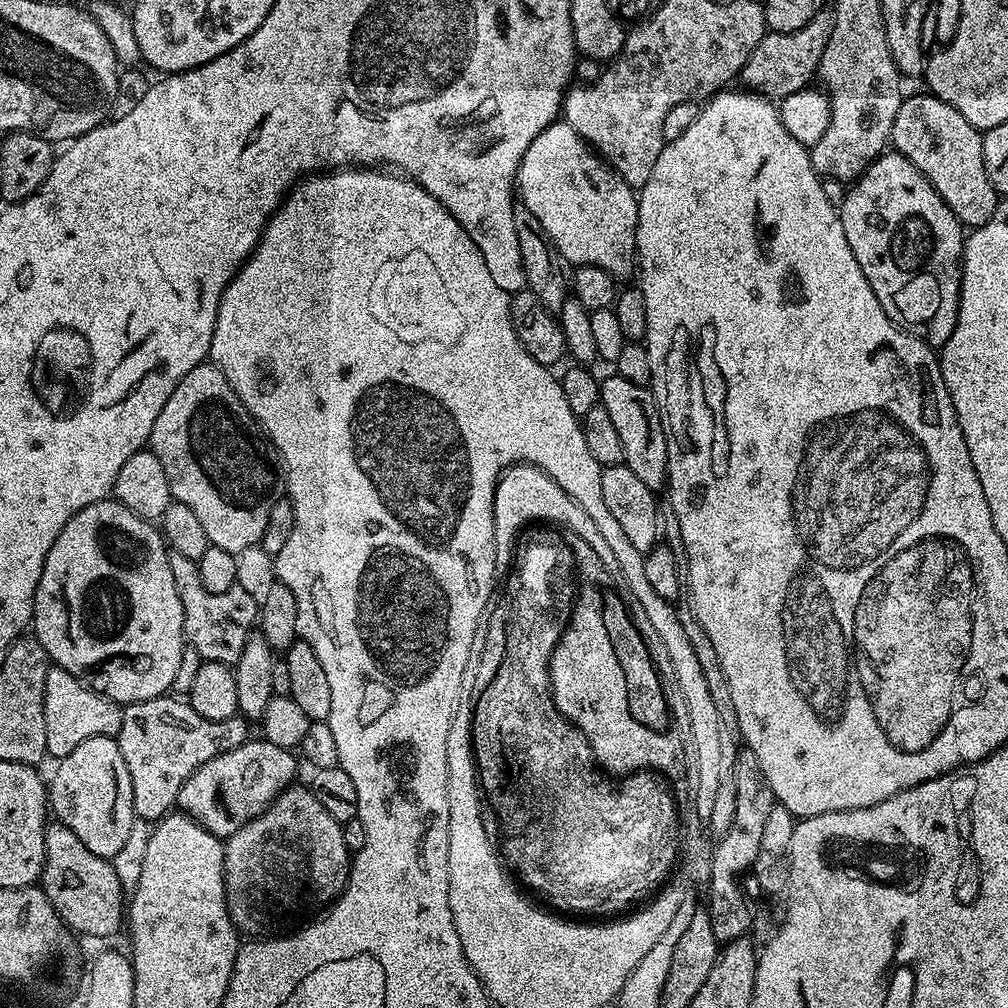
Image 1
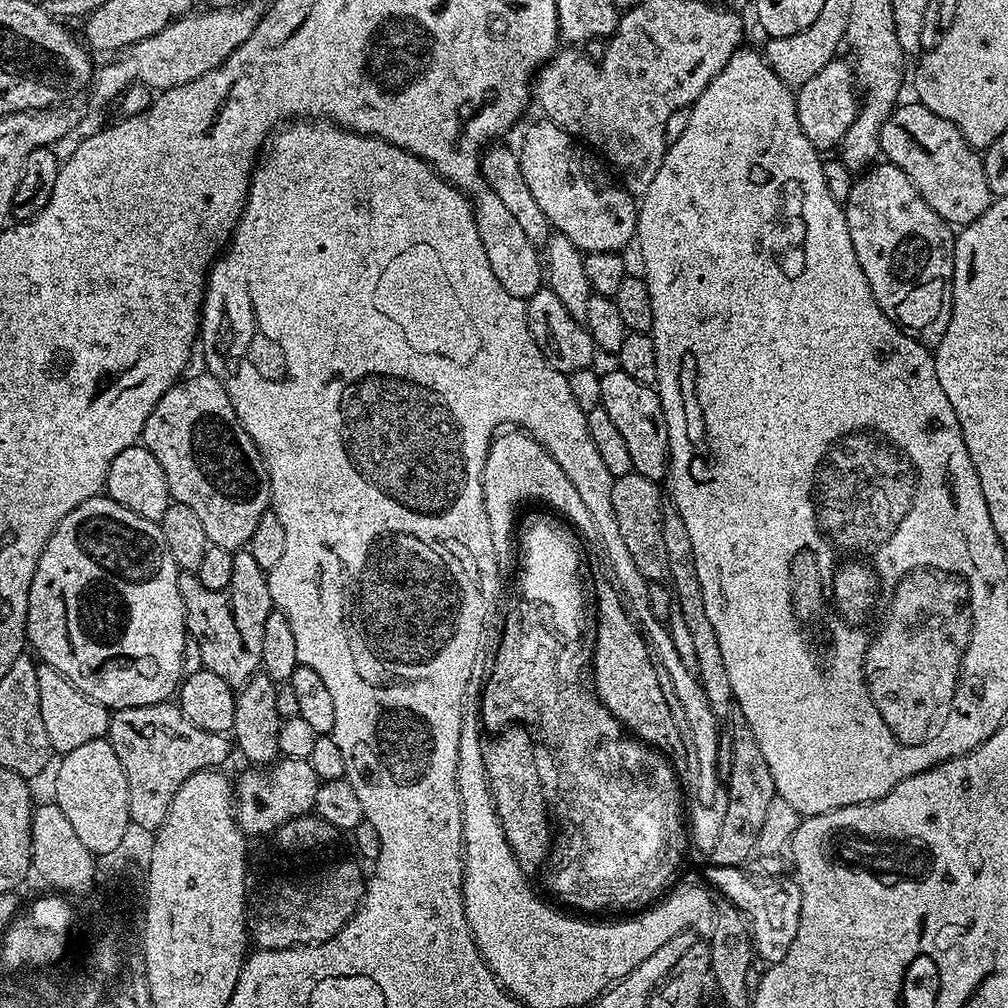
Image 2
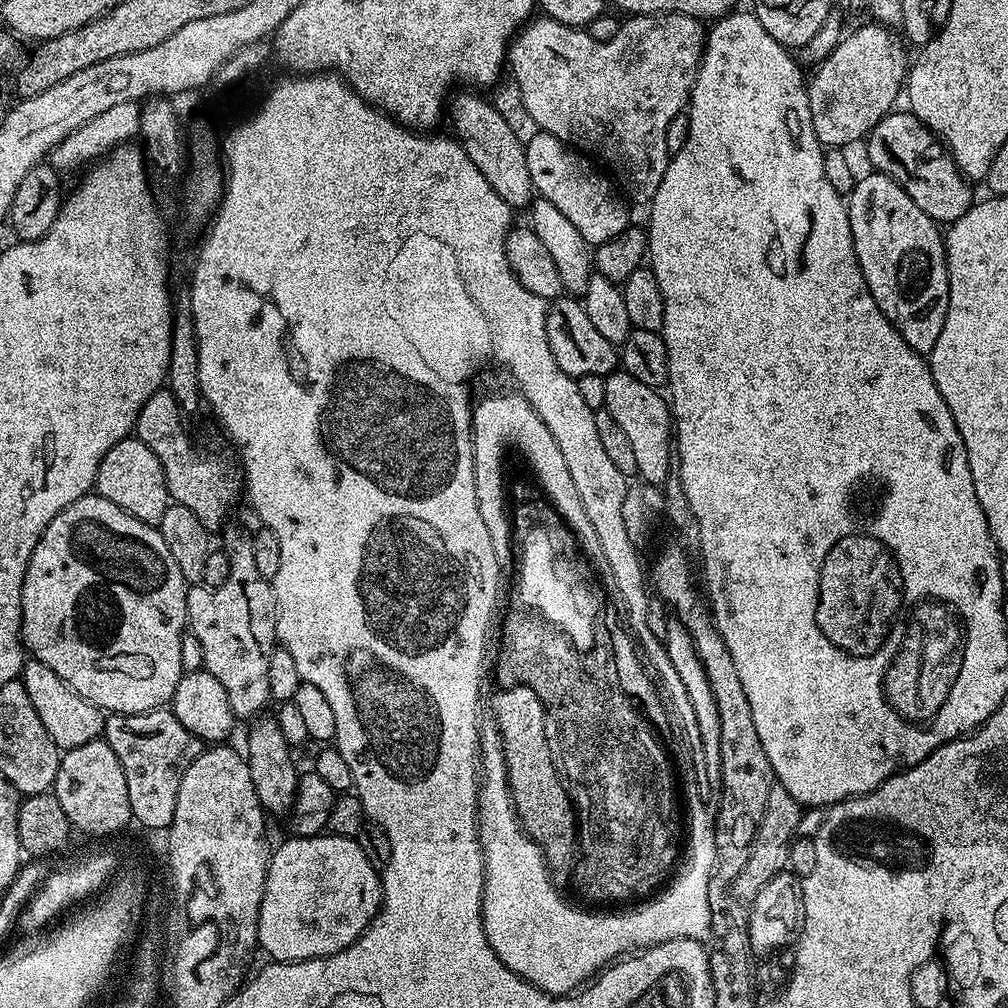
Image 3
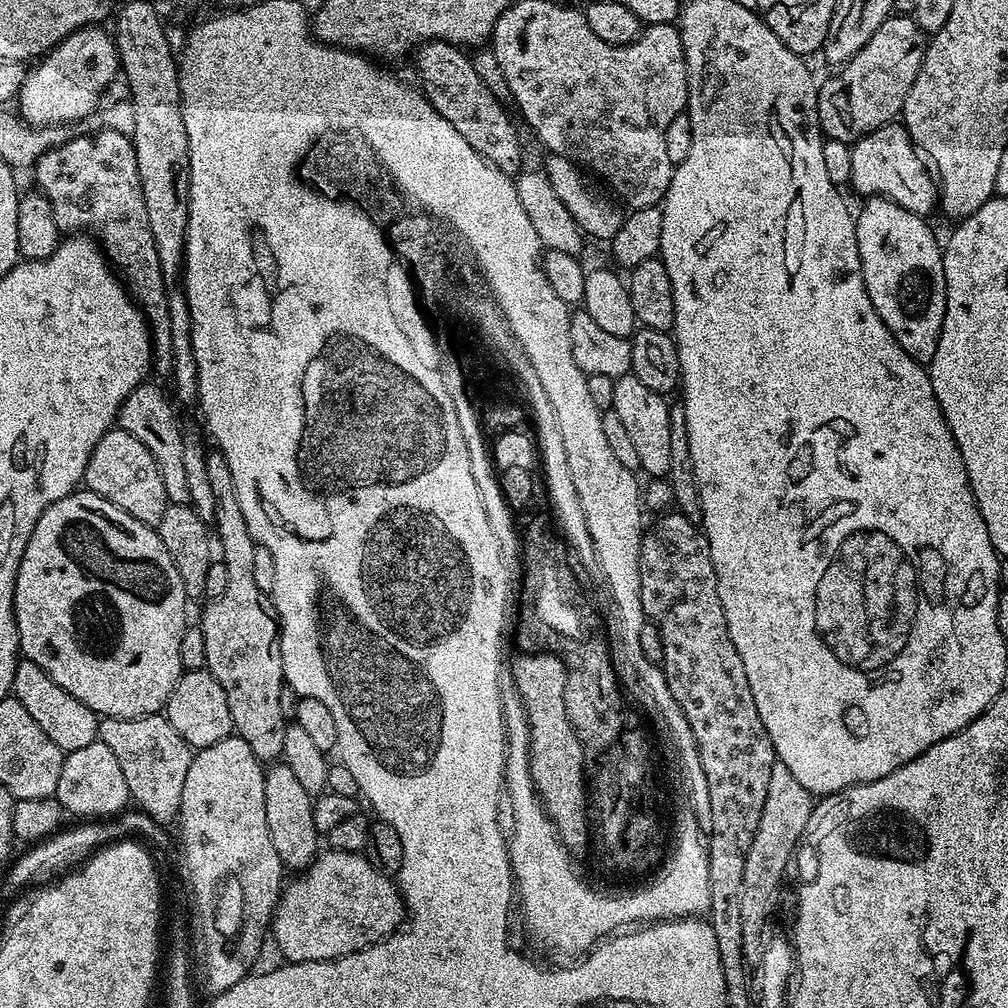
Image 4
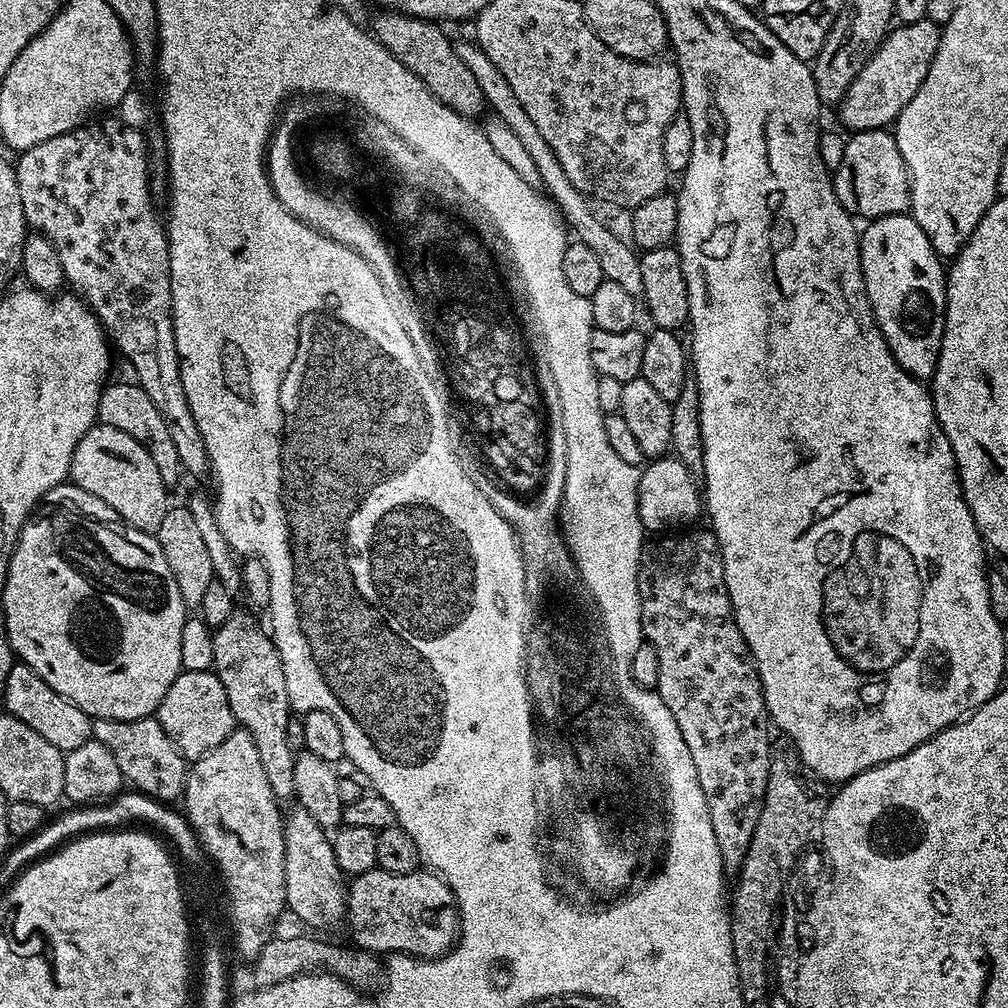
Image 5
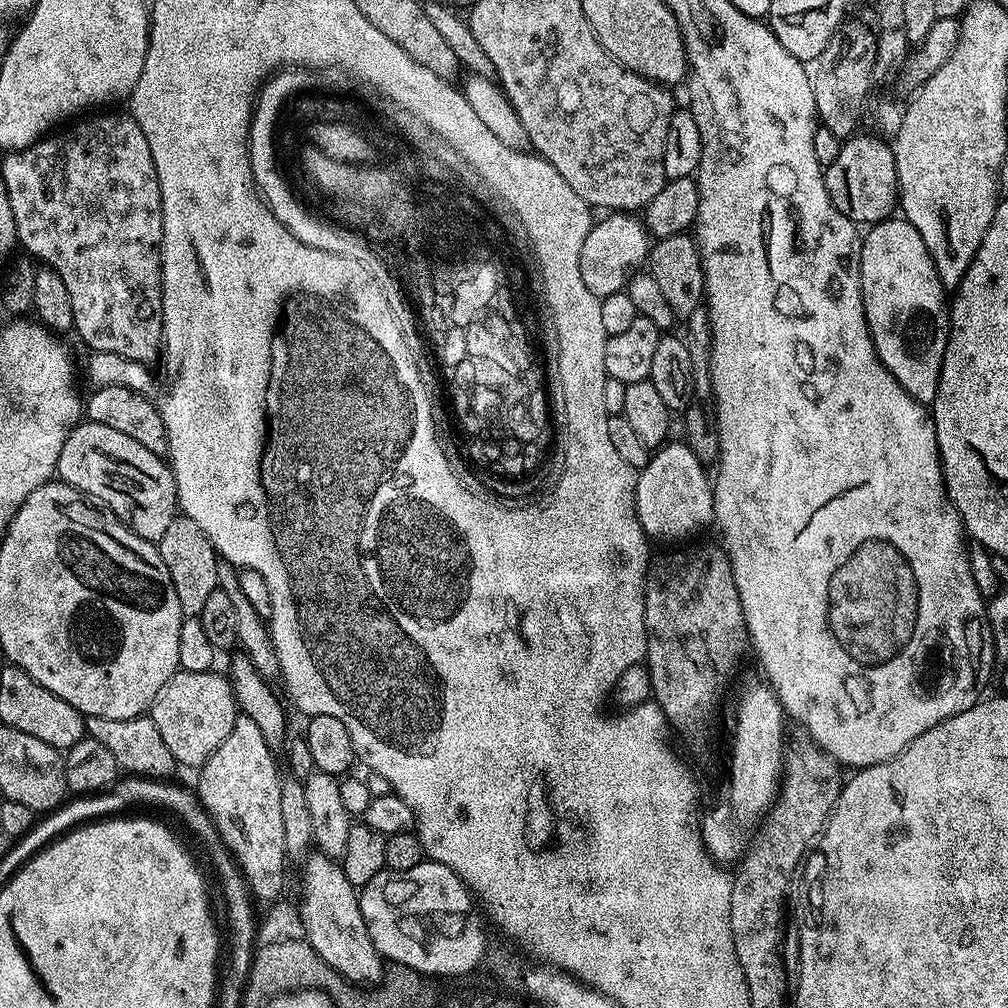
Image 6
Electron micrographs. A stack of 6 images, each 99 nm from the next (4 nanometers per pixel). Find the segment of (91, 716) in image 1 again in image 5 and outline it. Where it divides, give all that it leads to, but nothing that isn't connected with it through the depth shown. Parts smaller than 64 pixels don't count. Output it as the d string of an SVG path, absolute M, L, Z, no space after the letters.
M13 663L10 674L6 674L6 690L2 694L2 700L3 711L7 715L18 718L18 722L26 722L30 730L35 730L41 738L46 738L46 742L50 742L50 746L60 752L67 754L78 750L78 746L92 739L93 717L87 716L82 709L74 706L74 702L62 698L62 694L46 686L46 682L42 682L42 678L38 678L30 666Z

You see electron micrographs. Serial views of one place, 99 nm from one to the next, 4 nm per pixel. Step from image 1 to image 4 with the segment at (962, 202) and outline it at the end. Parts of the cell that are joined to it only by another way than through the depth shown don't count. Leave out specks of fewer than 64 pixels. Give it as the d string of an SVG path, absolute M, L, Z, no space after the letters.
M903 123L884 124L851 145L853 168L850 188L860 195L885 196L898 206L925 218L938 208L938 184Z

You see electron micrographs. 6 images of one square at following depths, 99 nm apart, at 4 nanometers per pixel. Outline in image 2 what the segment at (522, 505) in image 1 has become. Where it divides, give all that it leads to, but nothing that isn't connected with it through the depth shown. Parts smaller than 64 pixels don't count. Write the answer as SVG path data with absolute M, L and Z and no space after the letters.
M508 430L493 439L488 447L488 457L482 474L482 494L486 502L486 518L490 518L490 538L494 538L494 554L501 577L508 578L513 575L514 525L518 520L516 507L527 500L541 500L544 503L541 505L563 517L581 536L596 536L594 518L590 510L586 510L586 502L582 502L582 494L578 494L574 482L566 478L566 470L562 470L556 459L523 430Z

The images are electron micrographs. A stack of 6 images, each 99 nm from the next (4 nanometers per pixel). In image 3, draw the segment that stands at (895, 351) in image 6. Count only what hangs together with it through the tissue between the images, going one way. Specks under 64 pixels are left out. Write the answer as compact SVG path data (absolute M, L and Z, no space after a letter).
M875 170L869 173L869 176L861 175L857 179L846 200L852 241L860 269L866 278L866 286L870 286L870 294L874 294L874 302L878 302L882 314L886 314L901 338L915 352L931 354L934 342L938 342L938 334L942 334L948 313L948 259L944 253L941 225L922 214L914 198L910 198L910 194L906 194L906 190L902 190L894 178Z

